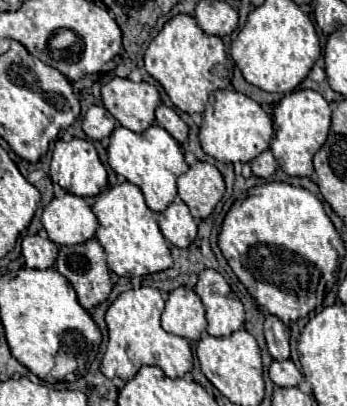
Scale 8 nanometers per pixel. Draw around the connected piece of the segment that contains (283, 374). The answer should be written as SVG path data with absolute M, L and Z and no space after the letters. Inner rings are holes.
M286 359L286 361L272 361L270 379L278 387L296 387L302 381L302 375L296 369L296 365L290 359Z

